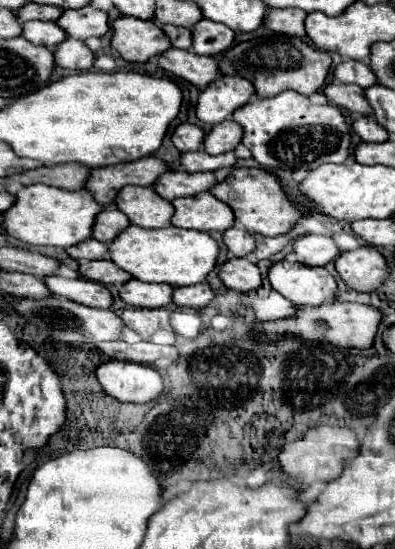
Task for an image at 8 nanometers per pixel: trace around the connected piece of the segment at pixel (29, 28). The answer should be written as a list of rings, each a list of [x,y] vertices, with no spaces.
[[[42,20],[26,22],[22,34],[26,36],[26,40],[30,40],[34,44],[42,44],[46,48],[56,48],[56,44],[60,44],[68,38],[68,34],[62,28],[58,28],[58,24],[42,22]]]

